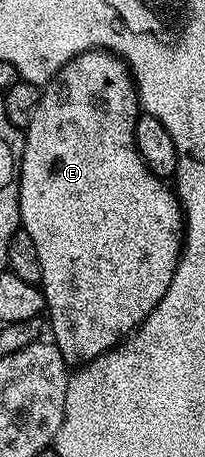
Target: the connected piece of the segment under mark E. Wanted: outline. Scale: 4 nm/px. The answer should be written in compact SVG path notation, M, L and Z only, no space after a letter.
M90 49L87 53L78 53L56 77L42 86L37 112L33 115L33 123L25 131L23 139L23 162L19 164L19 220L21 227L29 231L33 244L37 247L37 255L41 258L41 275L43 280L43 300L46 316L51 316L49 333L53 343L61 351L68 366L75 367L97 359L116 345L127 340L161 303L165 291L169 291L169 283L173 283L173 275L177 271L179 252L183 250L183 210L179 208L179 199L174 188L164 178L153 175L149 167L141 159L135 146L135 121L141 112L139 95L135 91L135 83L131 80L131 71L121 57L101 49Z

